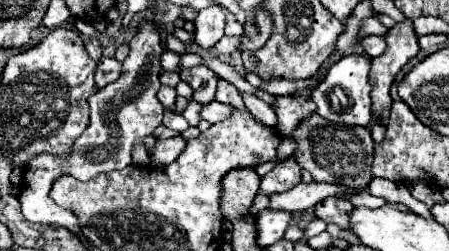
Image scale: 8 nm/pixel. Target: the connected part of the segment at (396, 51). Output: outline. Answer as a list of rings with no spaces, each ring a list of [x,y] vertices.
[[[410,21],[398,23],[386,35],[386,51],[380,57],[372,59],[370,69],[370,97],[372,97],[372,117],[374,121],[388,123],[388,113],[392,107],[390,87],[398,71],[418,55],[418,37]]]

